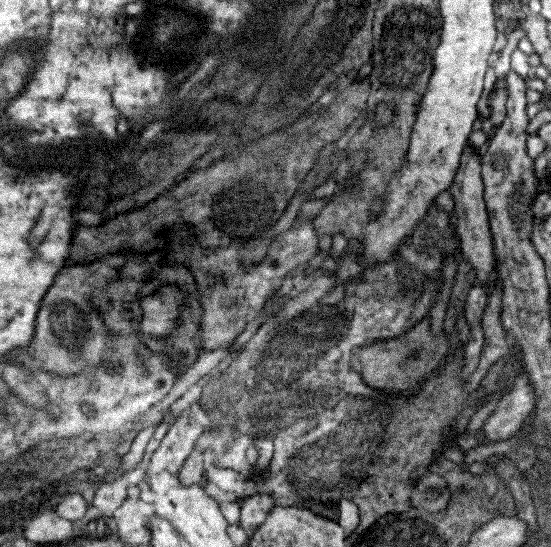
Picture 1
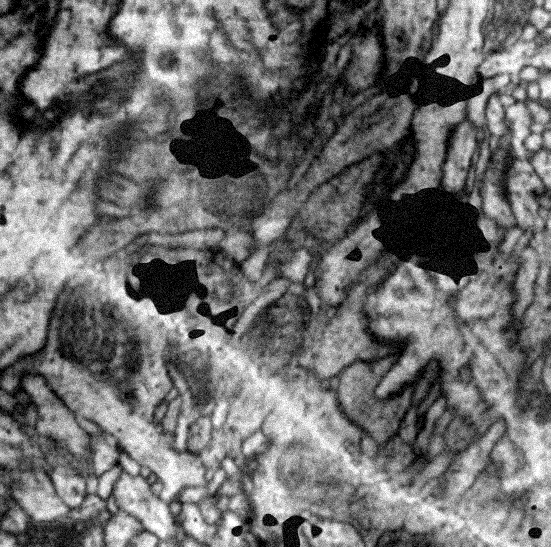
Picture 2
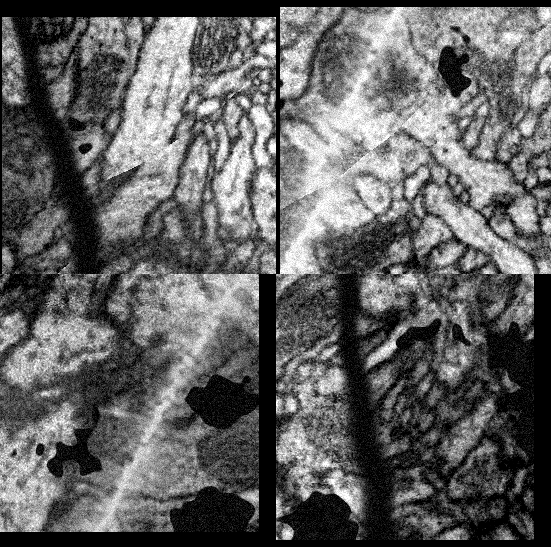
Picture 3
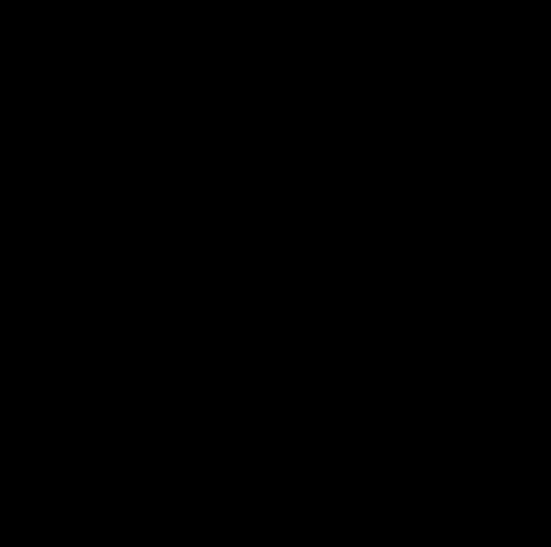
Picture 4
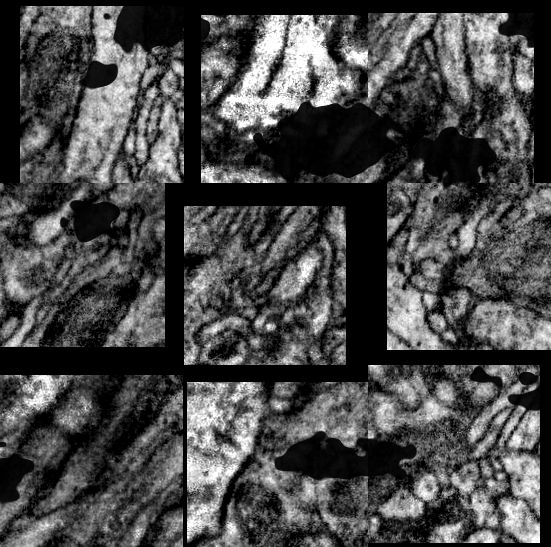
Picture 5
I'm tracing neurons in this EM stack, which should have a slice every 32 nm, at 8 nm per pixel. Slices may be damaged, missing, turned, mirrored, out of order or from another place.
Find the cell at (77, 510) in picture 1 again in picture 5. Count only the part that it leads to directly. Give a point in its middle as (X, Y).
(426, 487)

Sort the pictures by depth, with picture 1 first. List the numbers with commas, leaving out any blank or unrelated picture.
1, 5, 3, 2

